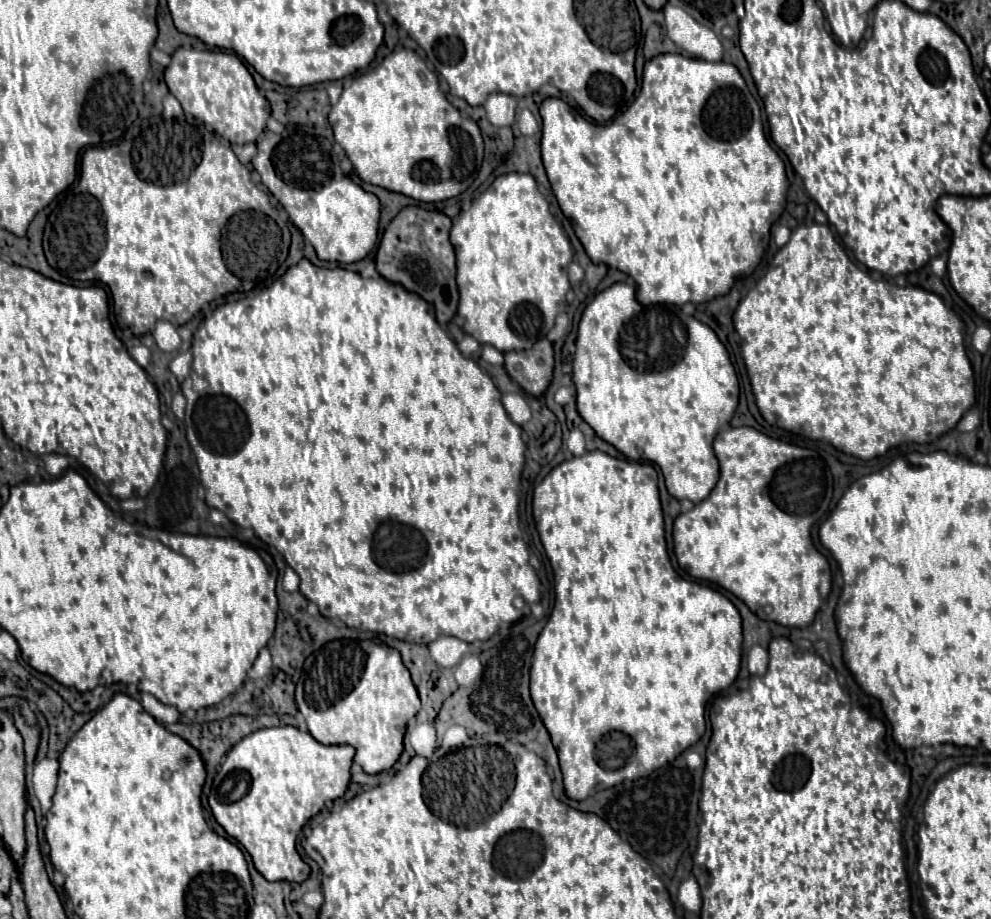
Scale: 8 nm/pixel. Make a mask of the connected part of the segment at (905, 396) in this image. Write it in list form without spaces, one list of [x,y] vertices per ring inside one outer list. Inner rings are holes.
[[[813,223],[813,225],[799,225],[797,229],[793,229],[789,243],[777,251],[767,275],[759,279],[759,283],[747,293],[745,299],[741,299],[733,315],[733,323],[743,343],[741,347],[743,359],[757,399],[757,407],[765,417],[765,421],[793,433],[803,433],[805,437],[811,437],[811,439],[829,441],[839,451],[855,455],[859,459],[873,459],[875,455],[883,455],[887,449],[903,441],[929,443],[935,437],[951,431],[959,423],[963,413],[969,409],[969,405],[975,401],[973,369],[963,343],[961,317],[953,309],[949,309],[939,295],[931,291],[925,291],[921,287],[897,287],[887,279],[873,279],[867,271],[859,269],[849,259],[849,255],[837,243],[837,239],[833,237],[827,225]]]

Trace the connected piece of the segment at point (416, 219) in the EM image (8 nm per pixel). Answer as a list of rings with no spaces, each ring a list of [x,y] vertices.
[[[417,205],[405,207],[385,229],[377,249],[377,271],[391,283],[403,285],[407,291],[421,295],[435,307],[437,321],[447,325],[459,305],[459,291],[455,283],[455,251],[449,243],[451,219],[439,211],[427,211]]]

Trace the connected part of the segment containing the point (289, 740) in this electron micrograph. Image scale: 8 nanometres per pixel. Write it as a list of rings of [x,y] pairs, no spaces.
[[[267,727],[261,731],[255,731],[253,735],[247,735],[237,743],[223,765],[223,769],[215,775],[209,805],[217,819],[217,823],[235,837],[251,855],[257,871],[267,881],[295,881],[303,883],[311,867],[303,863],[301,855],[297,853],[295,841],[303,825],[321,811],[325,801],[343,797],[347,791],[349,779],[351,779],[351,763],[353,763],[355,747],[351,745],[323,745],[315,741],[309,733],[299,731],[297,727]]]

